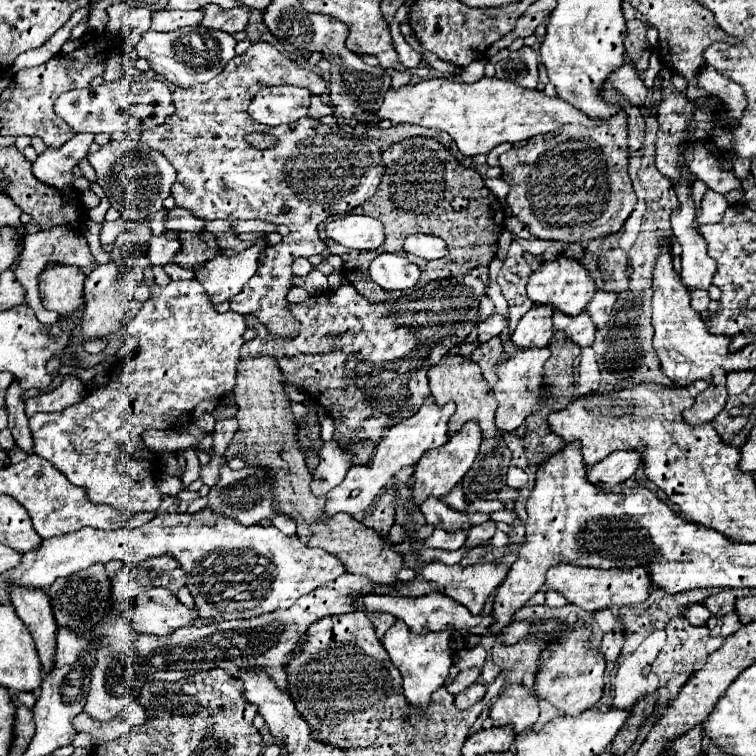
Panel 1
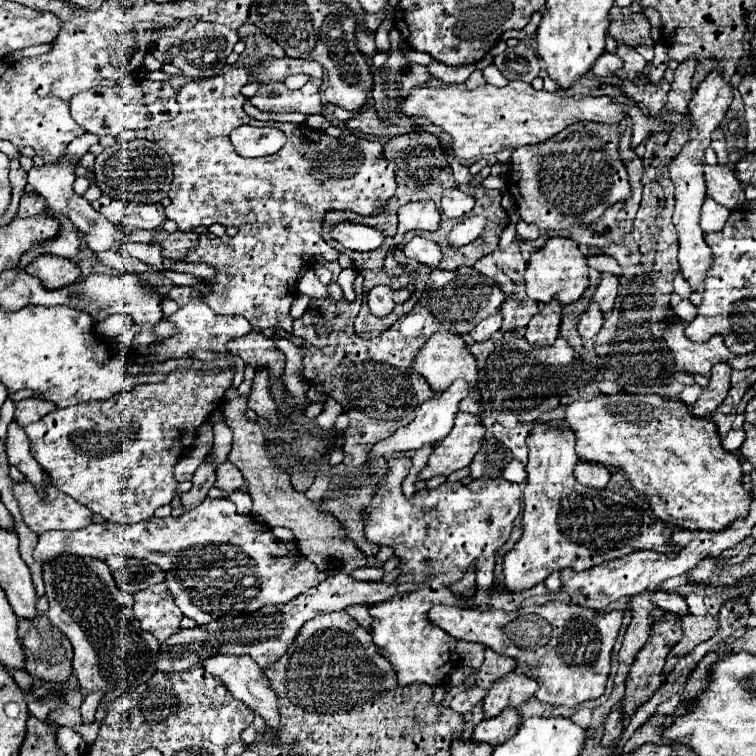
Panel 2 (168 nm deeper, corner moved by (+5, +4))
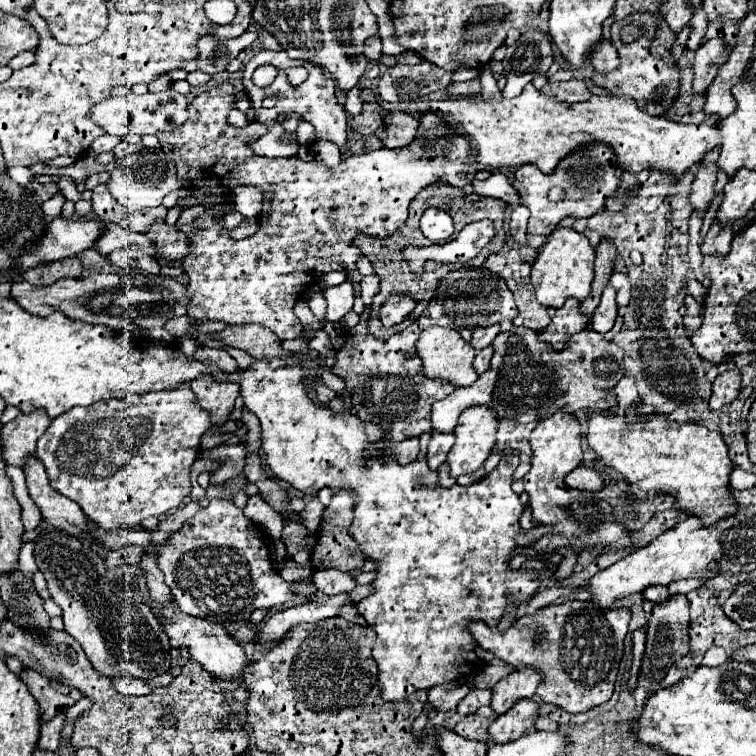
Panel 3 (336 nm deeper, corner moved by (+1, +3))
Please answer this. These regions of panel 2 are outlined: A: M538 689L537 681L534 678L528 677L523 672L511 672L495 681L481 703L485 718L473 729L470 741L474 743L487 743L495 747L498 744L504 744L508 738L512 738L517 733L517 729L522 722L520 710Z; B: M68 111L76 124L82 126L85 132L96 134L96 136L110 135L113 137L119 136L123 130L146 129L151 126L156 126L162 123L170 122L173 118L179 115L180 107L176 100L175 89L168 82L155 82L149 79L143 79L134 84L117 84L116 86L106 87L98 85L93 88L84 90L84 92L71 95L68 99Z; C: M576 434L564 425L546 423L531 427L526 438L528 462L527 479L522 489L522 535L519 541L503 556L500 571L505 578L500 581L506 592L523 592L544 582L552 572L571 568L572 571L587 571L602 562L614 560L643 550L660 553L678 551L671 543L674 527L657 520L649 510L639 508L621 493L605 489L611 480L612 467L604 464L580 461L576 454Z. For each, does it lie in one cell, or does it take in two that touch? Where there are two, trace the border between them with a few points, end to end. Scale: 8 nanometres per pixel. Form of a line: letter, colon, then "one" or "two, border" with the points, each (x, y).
A: two, border (519, 711), (513, 707), (507, 707), (497, 715), (485, 718)
B: one
C: two, border (580, 461), (573, 468), (574, 477), (588, 487), (604, 489)

